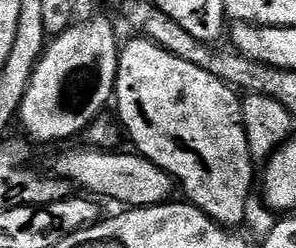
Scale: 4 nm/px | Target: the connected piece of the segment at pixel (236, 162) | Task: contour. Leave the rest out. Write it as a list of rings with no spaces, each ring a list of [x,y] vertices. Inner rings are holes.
[[[134,37],[122,44],[119,68],[115,78],[113,107],[119,110],[119,119],[135,142],[134,150],[166,171],[184,191],[186,202],[201,209],[224,229],[235,229],[245,217],[245,205],[251,191],[251,150],[243,124],[243,109],[236,92],[205,69],[183,61],[144,37]]]

